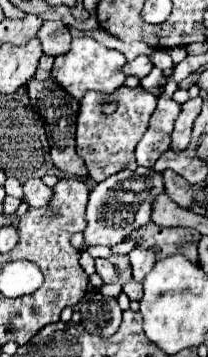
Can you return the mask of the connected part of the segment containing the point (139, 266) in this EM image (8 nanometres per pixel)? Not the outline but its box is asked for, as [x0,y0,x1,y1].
[129,247,159,281]

